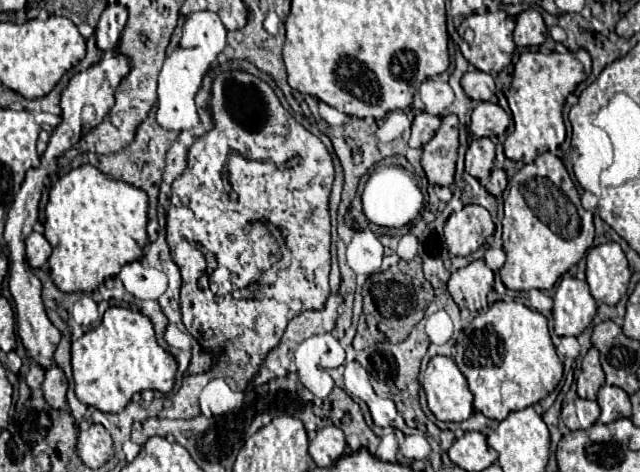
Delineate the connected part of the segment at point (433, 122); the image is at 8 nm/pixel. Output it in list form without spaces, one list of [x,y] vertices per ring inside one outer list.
[[[419,112],[413,120],[413,128],[411,128],[411,138],[409,138],[409,146],[411,148],[421,148],[425,146],[433,134],[437,132],[441,120],[433,114],[427,114],[427,112]]]

